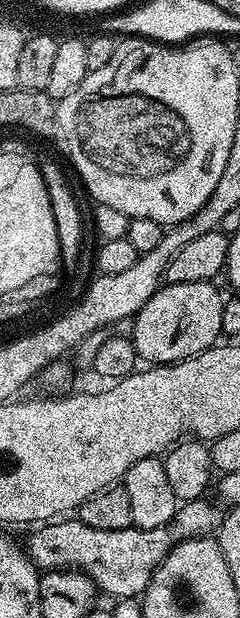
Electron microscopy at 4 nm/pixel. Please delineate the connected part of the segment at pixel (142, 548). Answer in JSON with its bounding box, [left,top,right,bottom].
[27,497,223,600]

